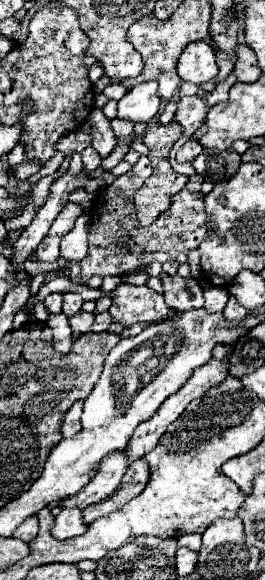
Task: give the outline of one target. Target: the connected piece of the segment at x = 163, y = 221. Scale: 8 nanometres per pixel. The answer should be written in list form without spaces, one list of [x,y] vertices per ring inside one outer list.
[[[141,156],[133,168],[115,178],[113,184],[103,186],[97,190],[93,208],[91,208],[91,226],[89,226],[89,252],[79,262],[81,264],[81,284],[87,284],[91,276],[123,276],[127,272],[143,270],[153,262],[175,262],[179,254],[189,254],[191,250],[199,248],[199,244],[207,236],[207,216],[203,206],[203,176],[193,174],[189,176],[187,186],[175,194],[171,208],[165,210],[151,226],[143,228],[139,224],[135,210],[133,210],[133,194],[138,190],[149,176],[153,168],[147,156]]]

